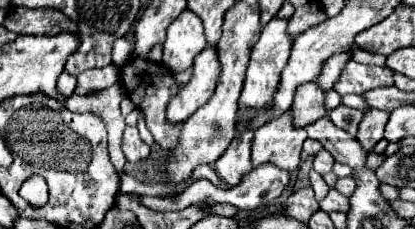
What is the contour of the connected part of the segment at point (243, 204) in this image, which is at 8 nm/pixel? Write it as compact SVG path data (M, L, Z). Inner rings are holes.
M263 163L259 167L253 167L249 173L245 173L243 179L239 181L239 185L235 185L233 189L221 189L221 187L215 187L213 183L209 183L207 179L199 179L193 185L189 185L185 193L181 193L181 195L177 195L173 199L171 197L165 199L165 197L143 196L141 197L141 203L154 211L168 212L183 209L189 203L191 205L199 203L201 199L209 199L211 203L229 203L229 205L235 205L235 207L239 207L243 211L251 211L251 209L255 209L259 205L267 205L275 197L279 197L287 183L289 183L289 173L287 171L283 171L283 169L279 169L279 167L271 165L271 163Z

